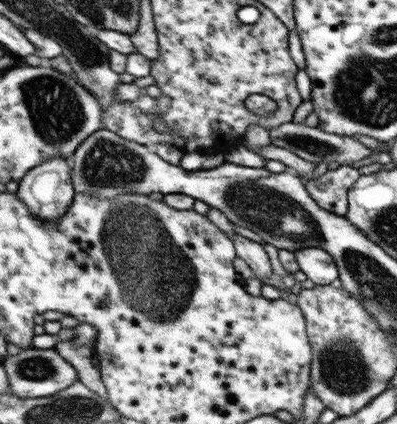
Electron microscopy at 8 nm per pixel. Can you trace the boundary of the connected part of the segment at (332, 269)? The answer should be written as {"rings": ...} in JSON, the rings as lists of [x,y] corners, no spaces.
{"rings":[[[302,248],[294,251],[299,270],[315,285],[329,285],[337,282],[338,266],[333,257],[320,248]]]}

